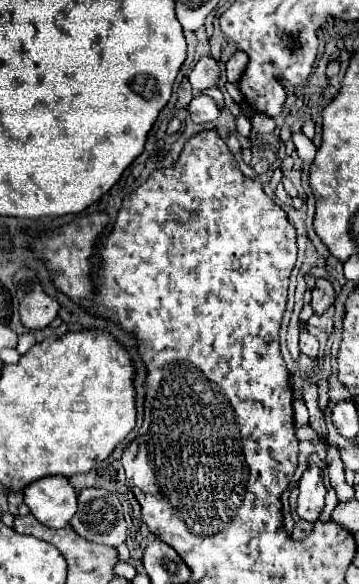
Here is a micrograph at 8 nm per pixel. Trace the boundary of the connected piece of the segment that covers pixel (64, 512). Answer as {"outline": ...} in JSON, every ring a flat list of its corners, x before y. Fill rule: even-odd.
{"outline":[[43,477,27,487,25,503,51,529,65,527,77,511,77,491,67,477]]}

